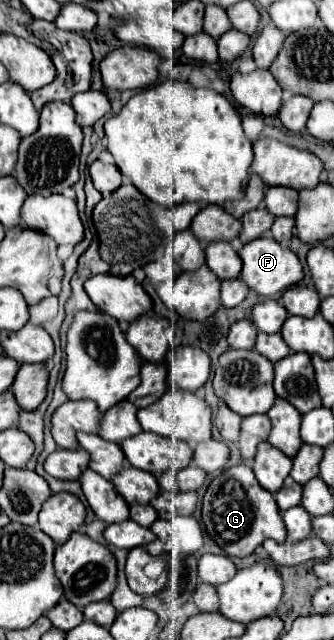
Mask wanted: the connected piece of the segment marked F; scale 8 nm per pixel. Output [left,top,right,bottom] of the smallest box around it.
[239,236,303,296]

